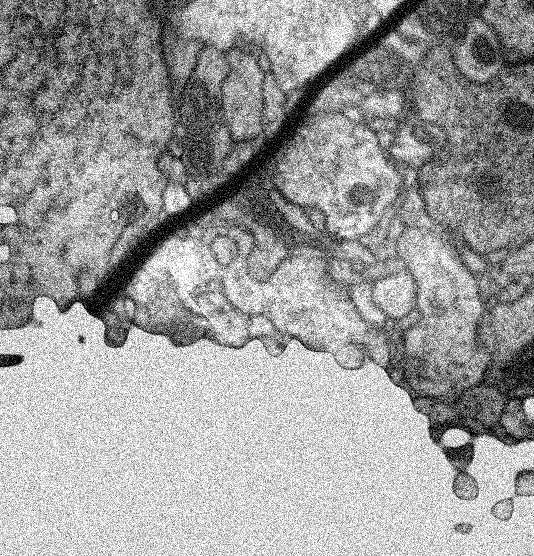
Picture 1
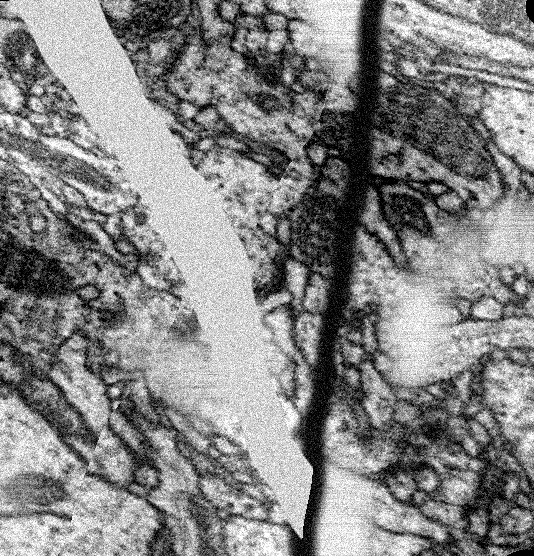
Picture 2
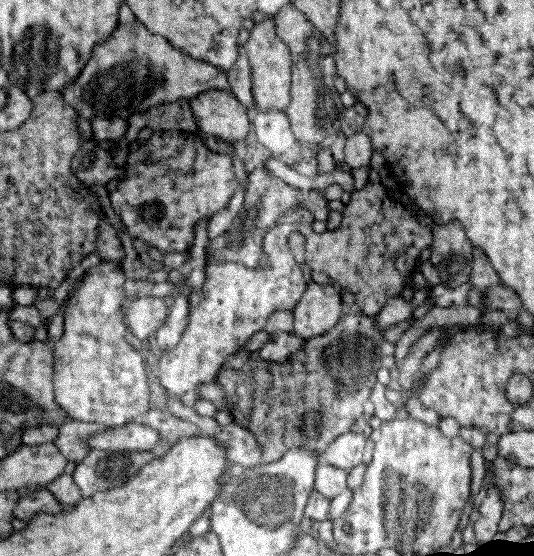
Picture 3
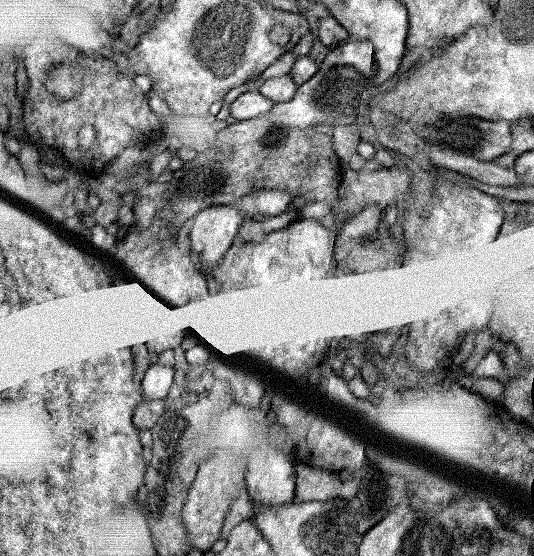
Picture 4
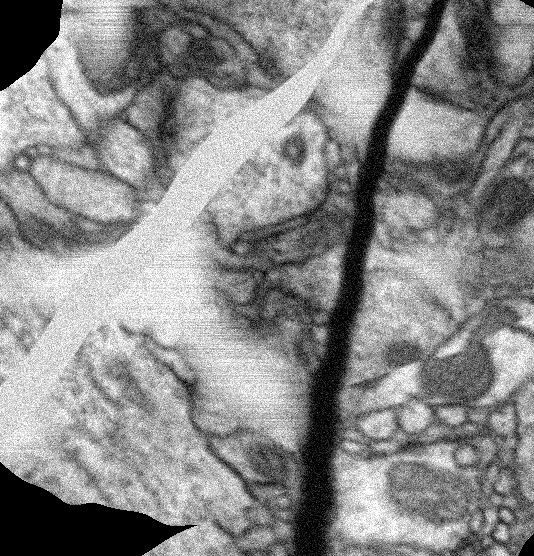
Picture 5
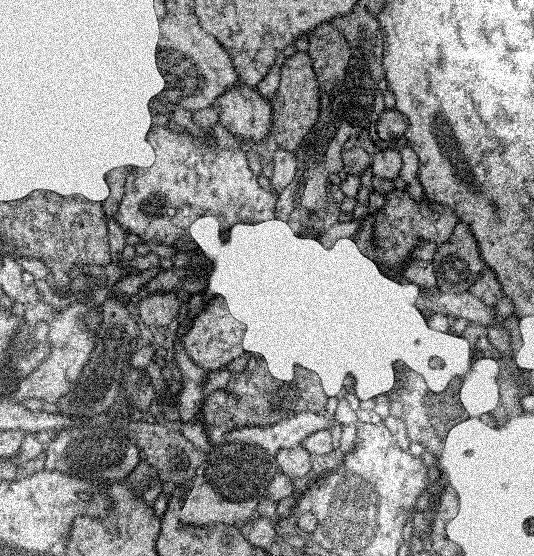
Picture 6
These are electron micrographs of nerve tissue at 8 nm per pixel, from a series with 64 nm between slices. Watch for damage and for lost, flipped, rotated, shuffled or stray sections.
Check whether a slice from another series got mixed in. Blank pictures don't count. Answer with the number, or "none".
2

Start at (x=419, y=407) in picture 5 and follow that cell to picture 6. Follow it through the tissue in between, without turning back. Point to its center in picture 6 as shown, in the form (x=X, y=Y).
(x=295, y=462)

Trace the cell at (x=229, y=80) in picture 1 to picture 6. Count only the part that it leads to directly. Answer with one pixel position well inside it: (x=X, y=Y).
(x=296, y=108)

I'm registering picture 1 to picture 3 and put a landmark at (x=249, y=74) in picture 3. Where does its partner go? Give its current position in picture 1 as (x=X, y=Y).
(x=266, y=104)

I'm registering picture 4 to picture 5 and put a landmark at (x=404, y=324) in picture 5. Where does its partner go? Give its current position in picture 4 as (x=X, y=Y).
(x=298, y=154)

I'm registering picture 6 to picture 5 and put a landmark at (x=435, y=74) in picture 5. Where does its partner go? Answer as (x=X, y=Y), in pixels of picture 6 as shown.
(x=10, y=337)

